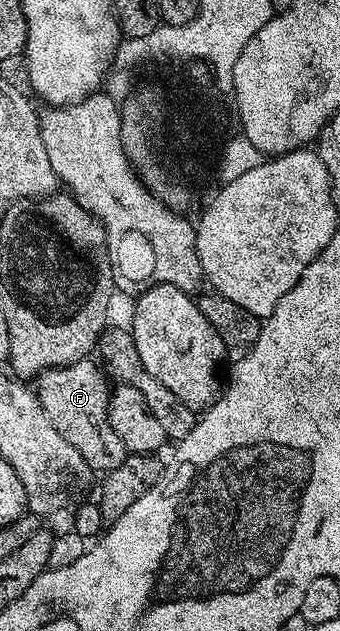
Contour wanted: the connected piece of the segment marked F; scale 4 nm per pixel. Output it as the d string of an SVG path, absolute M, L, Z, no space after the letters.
M87 358L77 360L74 364L69 364L67 368L50 368L43 372L36 380L36 391L40 406L44 406L44 414L48 414L48 422L68 438L68 442L80 452L80 458L88 462L88 466L95 473L105 474L111 472L116 466L120 466L128 455L124 442L116 438L116 430L112 430L112 422L108 422L108 402L110 401L111 385L106 384L108 376L97 363L93 364L93 359Z

